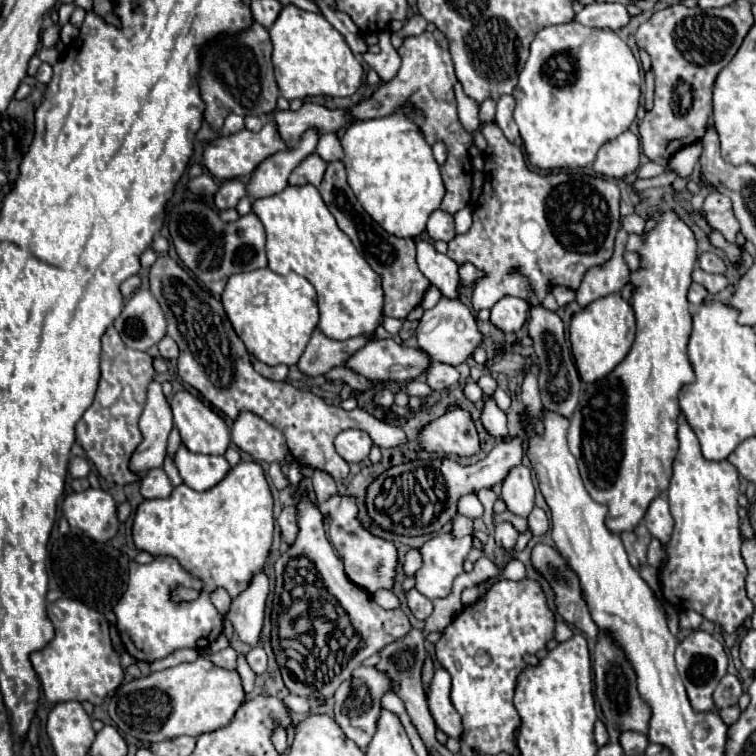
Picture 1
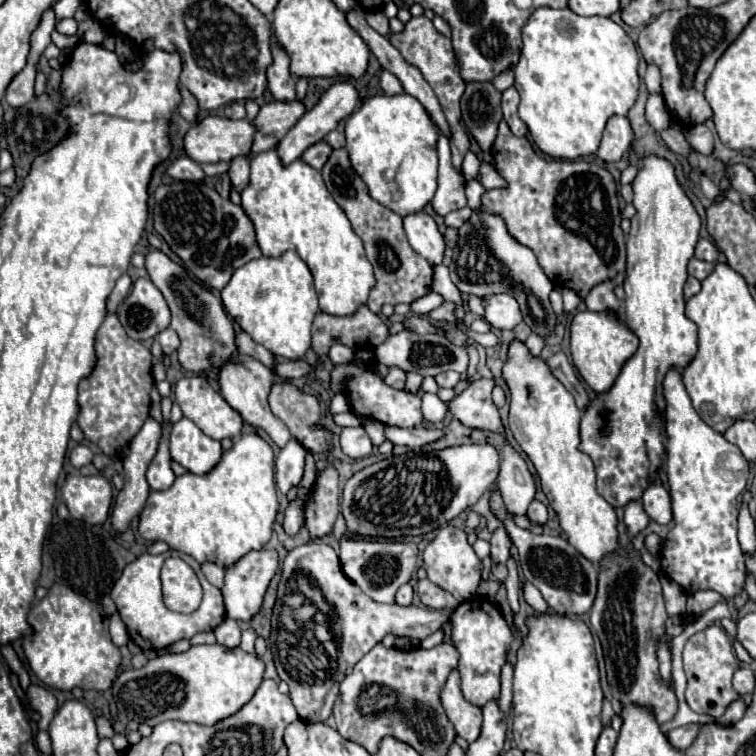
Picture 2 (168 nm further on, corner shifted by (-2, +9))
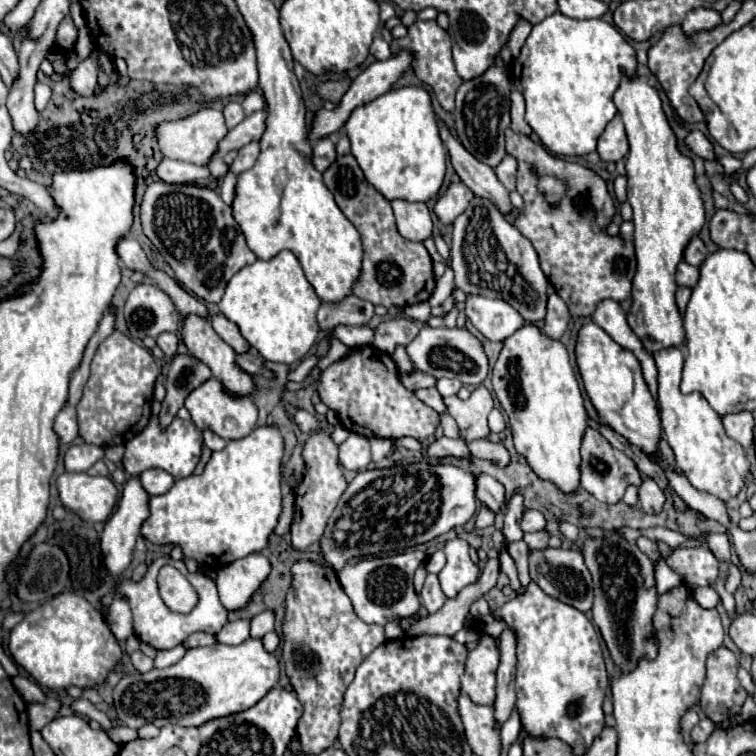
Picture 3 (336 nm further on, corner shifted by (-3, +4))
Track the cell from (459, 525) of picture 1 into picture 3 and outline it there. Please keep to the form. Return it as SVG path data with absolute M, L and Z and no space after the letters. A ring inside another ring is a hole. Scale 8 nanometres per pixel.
M482 505L476 515L476 527L490 527L490 525L494 525L494 513L486 505Z

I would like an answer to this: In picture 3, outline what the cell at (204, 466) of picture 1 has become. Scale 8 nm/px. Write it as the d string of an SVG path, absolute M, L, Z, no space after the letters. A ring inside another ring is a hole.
M152 415L146 429L126 443L122 465L130 477L140 475L146 469L164 469L174 479L182 479L194 473L194 467L198 465L200 455L202 455L202 431L192 421L182 421L180 417L174 417L172 423L162 431L158 417Z

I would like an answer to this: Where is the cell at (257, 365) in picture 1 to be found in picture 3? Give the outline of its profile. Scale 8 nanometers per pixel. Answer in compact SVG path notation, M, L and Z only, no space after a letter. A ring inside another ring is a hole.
M222 313L212 315L212 327L236 353L246 353L248 351L248 341L244 341L244 337L240 335L238 325L228 321Z

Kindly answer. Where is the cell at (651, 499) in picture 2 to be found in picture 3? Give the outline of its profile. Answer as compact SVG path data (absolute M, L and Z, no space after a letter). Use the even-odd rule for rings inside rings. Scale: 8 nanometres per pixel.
M644 477L640 487L638 487L638 499L640 499L640 507L646 511L646 513L660 513L662 507L664 507L664 501L666 501L666 495L664 491L656 485L654 479L650 477Z

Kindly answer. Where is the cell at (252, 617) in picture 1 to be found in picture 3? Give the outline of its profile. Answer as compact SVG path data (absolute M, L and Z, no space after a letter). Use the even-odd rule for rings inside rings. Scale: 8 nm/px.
M252 553L222 567L216 573L216 587L222 605L228 611L244 607L268 577L270 569L270 561L260 553Z

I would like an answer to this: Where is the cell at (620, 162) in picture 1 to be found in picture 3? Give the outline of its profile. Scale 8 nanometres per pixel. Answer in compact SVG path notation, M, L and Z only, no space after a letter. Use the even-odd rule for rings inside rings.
M616 115L598 139L598 155L602 161L620 161L628 153L628 139L620 115Z

